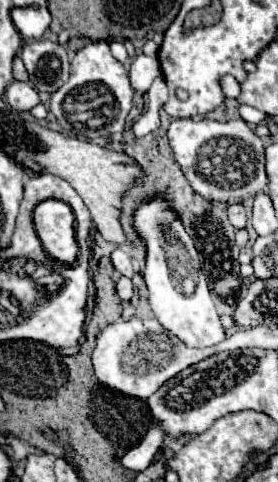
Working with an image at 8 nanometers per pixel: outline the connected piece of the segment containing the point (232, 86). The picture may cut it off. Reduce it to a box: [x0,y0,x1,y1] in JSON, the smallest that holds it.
[220,74,240,98]

